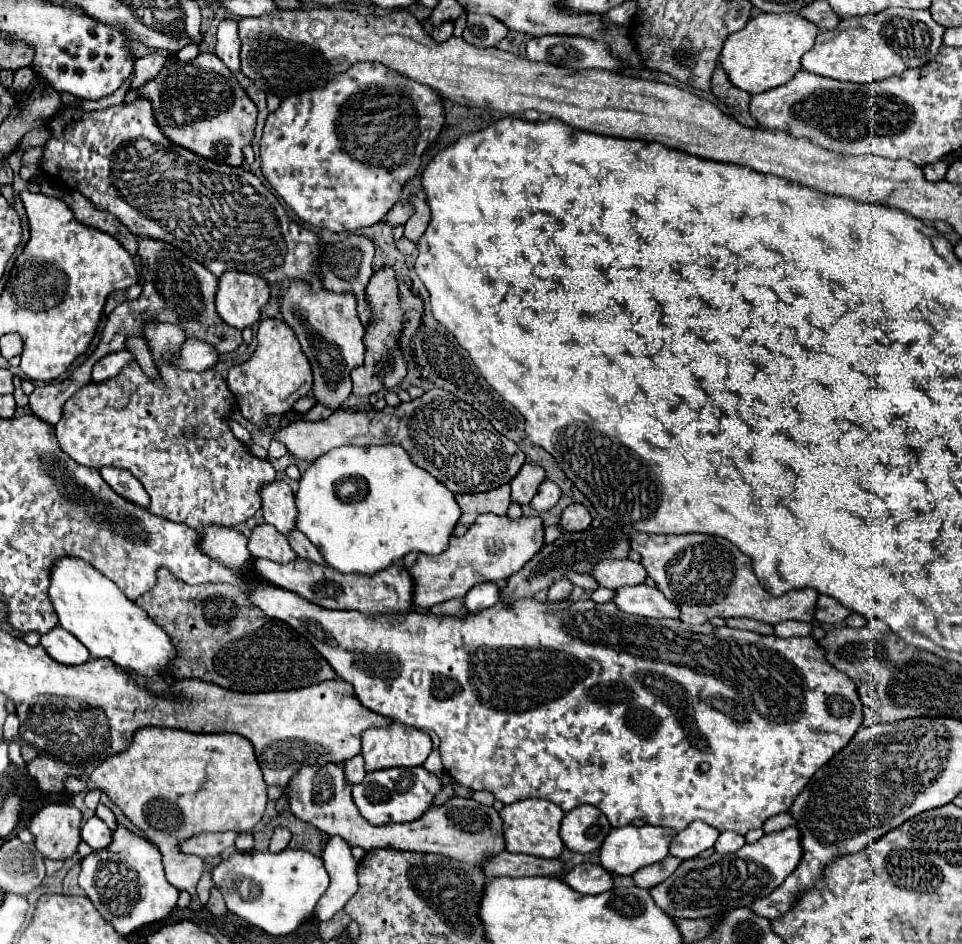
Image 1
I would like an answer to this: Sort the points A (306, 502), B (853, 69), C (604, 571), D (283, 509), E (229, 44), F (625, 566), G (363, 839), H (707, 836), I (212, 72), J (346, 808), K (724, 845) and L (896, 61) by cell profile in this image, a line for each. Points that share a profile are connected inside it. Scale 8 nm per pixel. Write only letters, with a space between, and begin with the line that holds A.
A
B L
C F
D
E
G J
H
I
K

